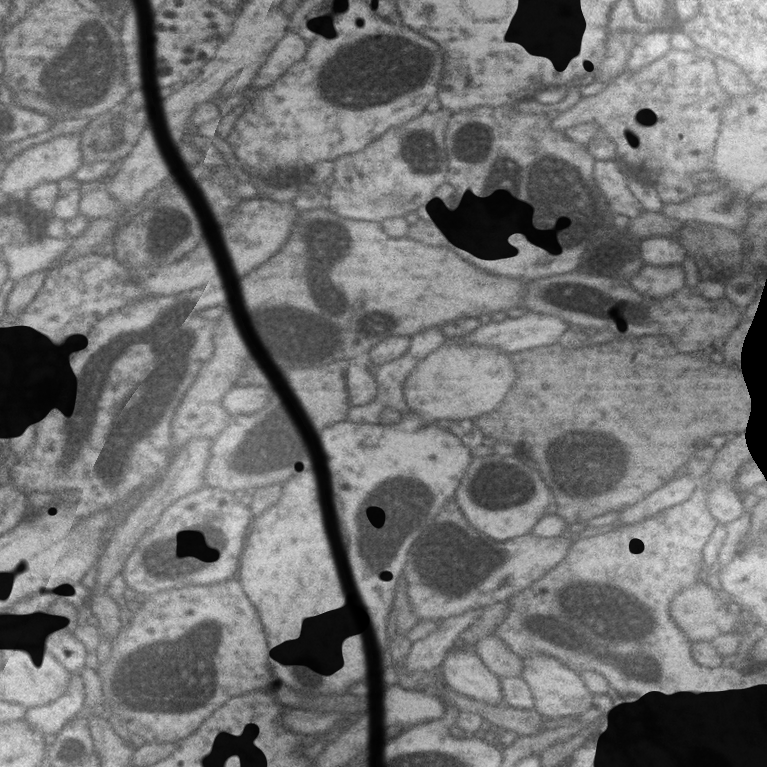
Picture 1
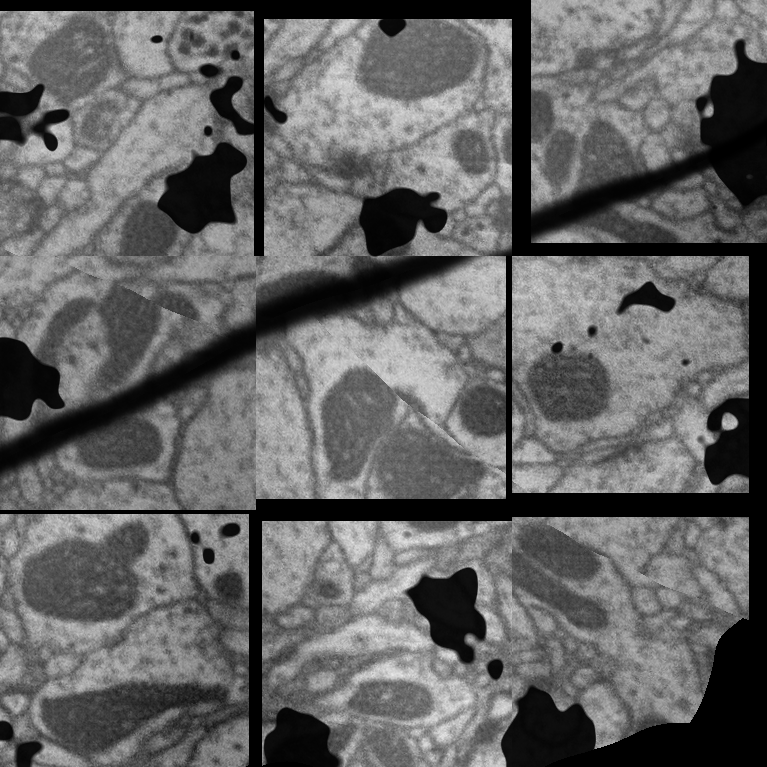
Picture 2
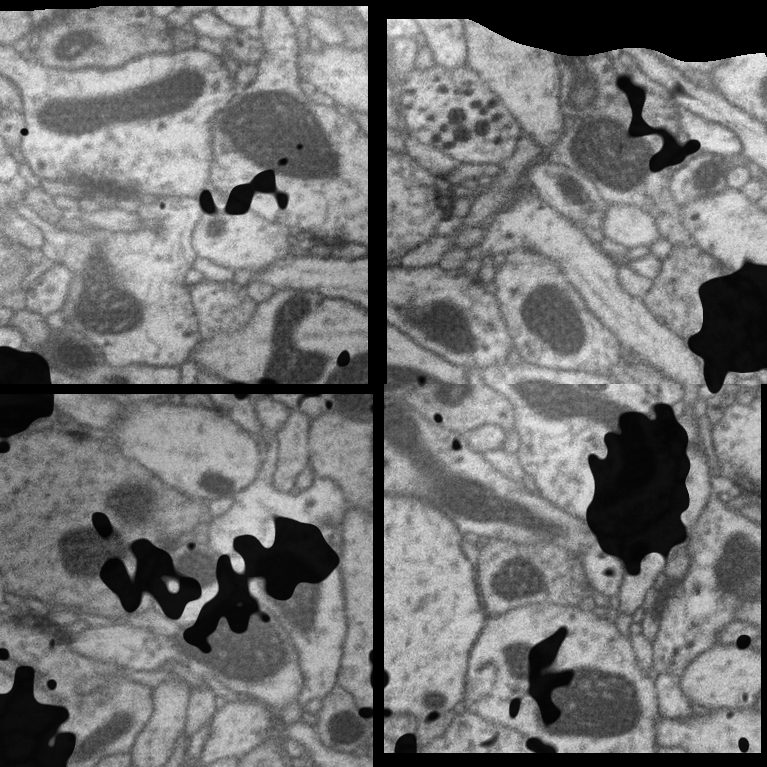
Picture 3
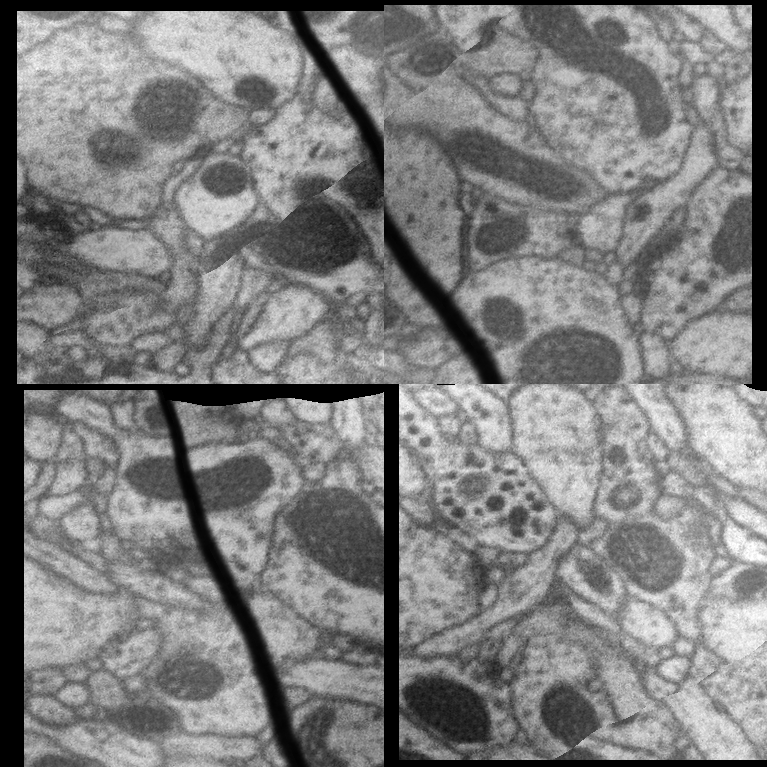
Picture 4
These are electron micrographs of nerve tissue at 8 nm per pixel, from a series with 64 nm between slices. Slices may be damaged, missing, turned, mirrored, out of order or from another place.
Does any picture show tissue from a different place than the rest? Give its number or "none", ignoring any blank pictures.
none

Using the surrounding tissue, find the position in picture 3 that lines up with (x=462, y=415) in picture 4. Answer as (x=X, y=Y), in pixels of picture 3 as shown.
(x=417, y=31)

